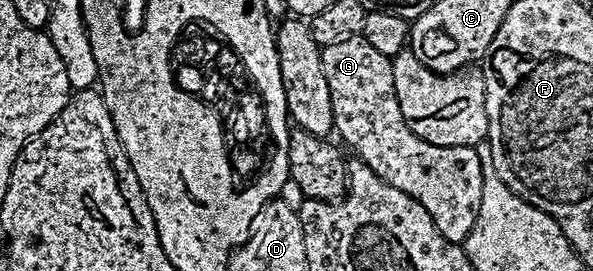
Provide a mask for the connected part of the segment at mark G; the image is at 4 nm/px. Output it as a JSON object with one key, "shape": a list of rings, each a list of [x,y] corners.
{"shape":[[[363,36],[342,40],[342,44],[330,44],[320,52],[322,72],[330,88],[330,100],[334,108],[334,130],[344,137],[343,145],[352,146],[359,161],[365,162],[382,180],[394,188],[406,192],[434,220],[438,232],[448,242],[463,243],[472,233],[478,220],[478,208],[482,204],[482,184],[484,183],[484,165],[478,160],[475,146],[435,146],[422,140],[406,124],[402,108],[398,108],[398,96],[394,92],[394,72],[392,59],[382,56]]]}

